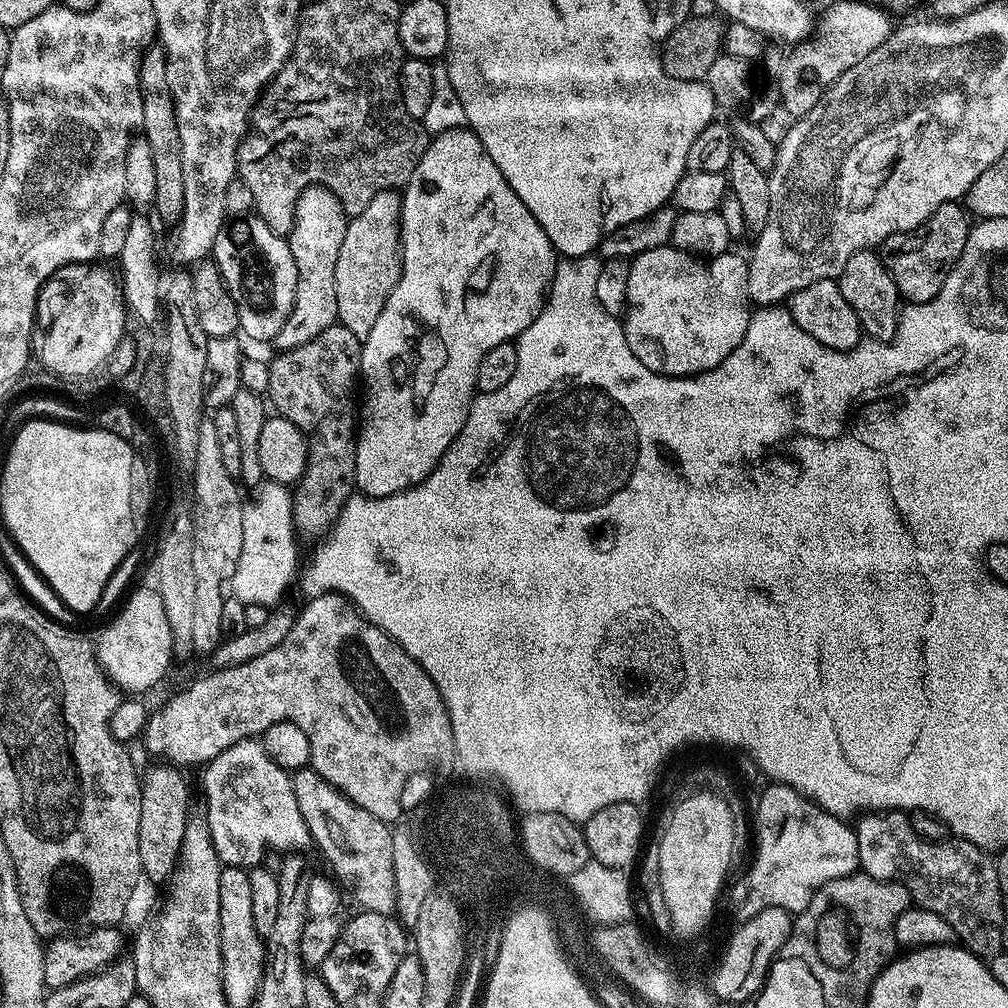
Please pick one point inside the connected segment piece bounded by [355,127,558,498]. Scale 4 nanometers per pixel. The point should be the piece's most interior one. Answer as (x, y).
(475, 267)

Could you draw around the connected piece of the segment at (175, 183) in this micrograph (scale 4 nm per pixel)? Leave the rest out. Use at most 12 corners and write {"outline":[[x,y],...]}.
{"outline":[[140,55],[142,138],[156,174],[155,212],[182,206],[182,138],[168,55]]}

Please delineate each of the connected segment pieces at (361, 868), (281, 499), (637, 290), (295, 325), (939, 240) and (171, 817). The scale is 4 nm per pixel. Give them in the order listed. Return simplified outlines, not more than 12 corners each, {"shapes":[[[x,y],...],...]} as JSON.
{"shapes":[[[312,767],[291,773],[312,844],[366,912],[396,911],[394,832]],[[261,484],[244,509],[230,592],[276,606],[296,576],[294,496]],[[631,257],[634,358],[697,376],[742,342],[748,260]],[[308,188],[286,239],[298,282],[277,353],[337,323],[334,270],[349,219]],[[952,208],[886,238],[882,259],[908,304],[942,290]],[[179,767],[143,773],[140,871],[154,883],[178,868],[188,813]]]}

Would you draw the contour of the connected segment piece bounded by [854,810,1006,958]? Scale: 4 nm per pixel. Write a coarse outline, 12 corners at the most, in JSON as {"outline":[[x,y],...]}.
{"outline":[[904,810],[854,824],[859,867],[906,886],[968,951],[1005,951],[993,857]]}

